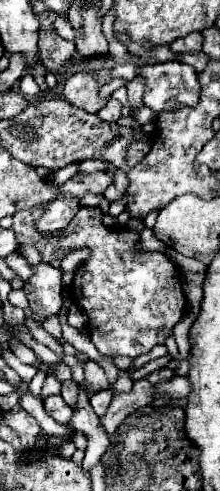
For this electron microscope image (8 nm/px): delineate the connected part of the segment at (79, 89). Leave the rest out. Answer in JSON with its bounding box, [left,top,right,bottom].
[60,72,108,114]

